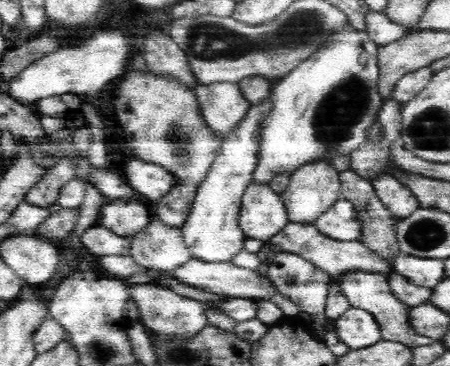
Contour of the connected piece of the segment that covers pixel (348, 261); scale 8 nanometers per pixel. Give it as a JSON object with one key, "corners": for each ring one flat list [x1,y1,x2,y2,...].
{"corners":[[289,222,283,230,271,236,265,243,271,243,275,248,293,253,312,262,328,273,331,278,340,276,341,273,351,272,352,269,366,269,367,272,377,272,385,277,393,272,392,264,379,258,367,245,357,240,335,240,325,236,314,223]]}

